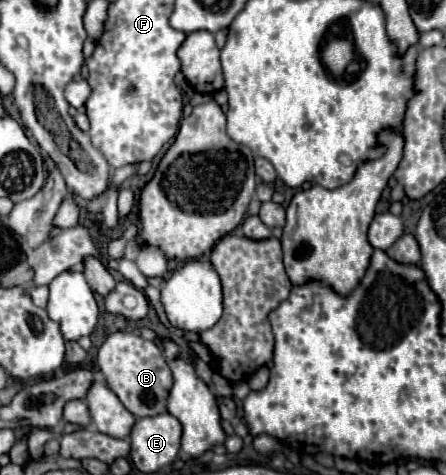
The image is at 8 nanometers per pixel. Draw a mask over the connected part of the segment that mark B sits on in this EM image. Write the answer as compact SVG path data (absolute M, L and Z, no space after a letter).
M116 331L108 335L104 345L100 347L98 367L106 379L108 389L114 391L114 395L136 419L166 413L166 403L174 385L174 377L168 361L162 355L162 347L158 347L154 341L148 341L134 333Z

